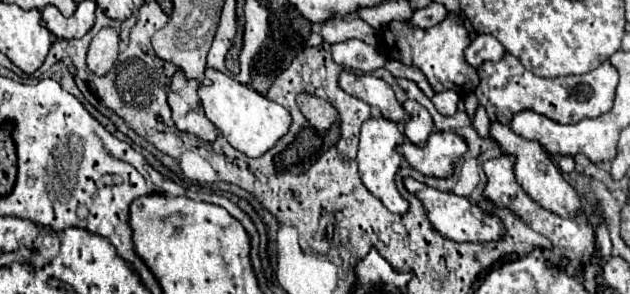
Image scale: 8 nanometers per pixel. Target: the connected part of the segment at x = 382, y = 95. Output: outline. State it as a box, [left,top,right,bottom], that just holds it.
[339,71,409,123]

